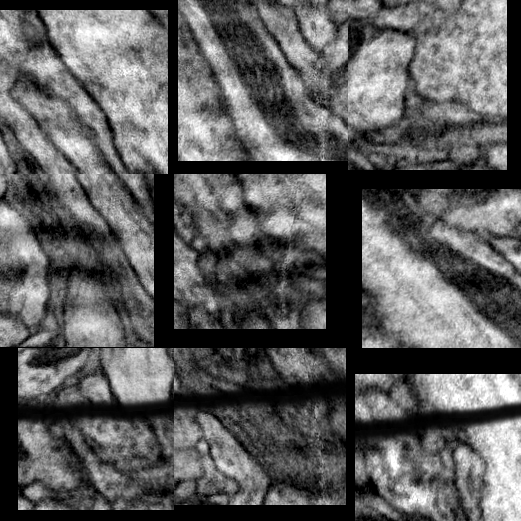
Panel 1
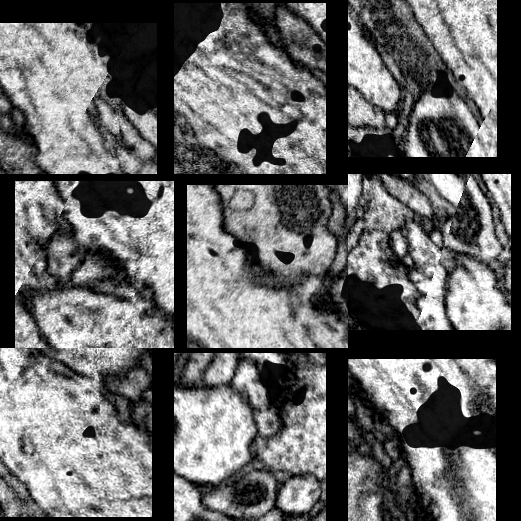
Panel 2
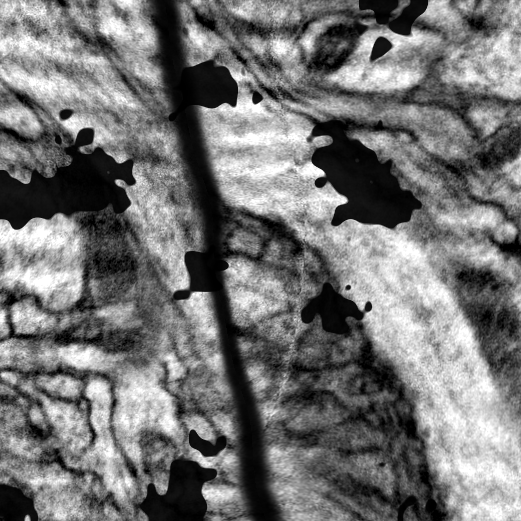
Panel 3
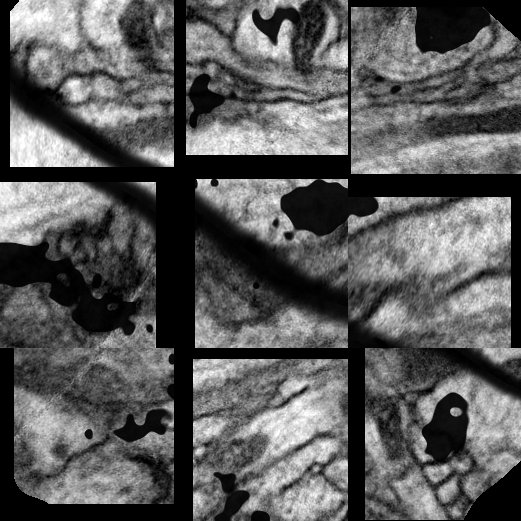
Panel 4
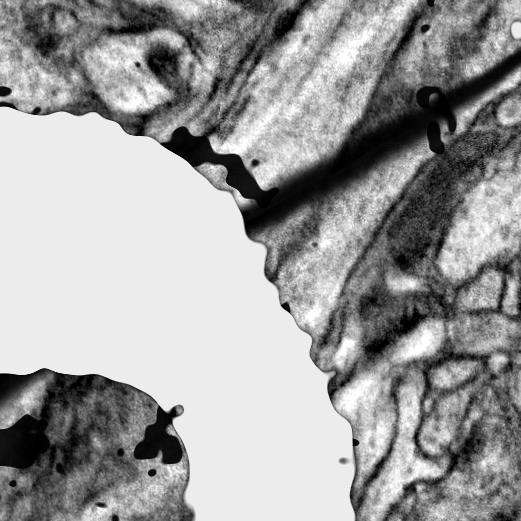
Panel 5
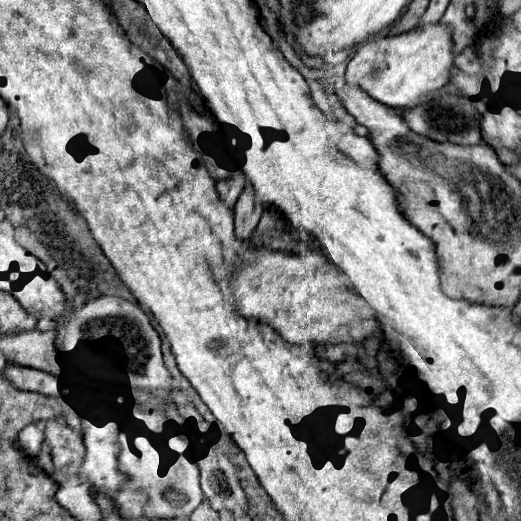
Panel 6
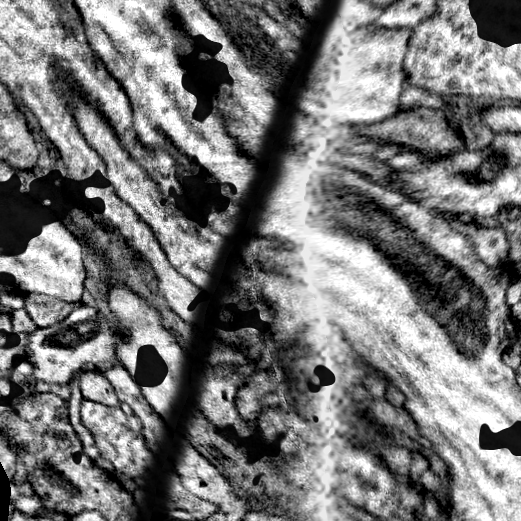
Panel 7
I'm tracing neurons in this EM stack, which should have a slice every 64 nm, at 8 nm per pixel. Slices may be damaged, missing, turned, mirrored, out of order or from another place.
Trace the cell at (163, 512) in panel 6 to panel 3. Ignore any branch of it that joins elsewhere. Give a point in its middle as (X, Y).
(142, 414)

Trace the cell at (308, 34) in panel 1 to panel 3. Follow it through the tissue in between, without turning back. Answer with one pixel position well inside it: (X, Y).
(282, 50)

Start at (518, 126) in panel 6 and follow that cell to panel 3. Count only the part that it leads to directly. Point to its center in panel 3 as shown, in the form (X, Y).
(485, 118)

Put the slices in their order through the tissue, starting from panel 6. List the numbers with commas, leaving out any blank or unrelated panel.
6, 2, 5, 3, 4, 7, 1

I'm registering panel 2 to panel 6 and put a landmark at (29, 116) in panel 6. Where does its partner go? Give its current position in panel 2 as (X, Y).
(195, 116)

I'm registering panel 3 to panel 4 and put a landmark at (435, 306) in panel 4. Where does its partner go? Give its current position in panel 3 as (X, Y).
(150, 117)

